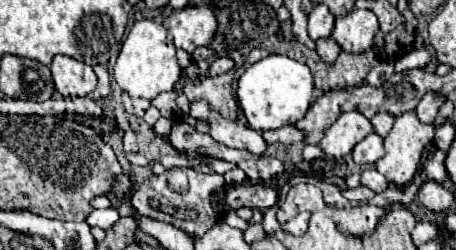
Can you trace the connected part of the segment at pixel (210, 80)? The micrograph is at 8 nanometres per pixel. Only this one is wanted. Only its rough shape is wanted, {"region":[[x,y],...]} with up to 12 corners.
{"region":[[197,63],[179,83],[190,101],[206,99],[226,119],[236,119],[232,75],[204,75]]}

